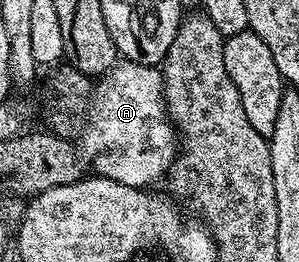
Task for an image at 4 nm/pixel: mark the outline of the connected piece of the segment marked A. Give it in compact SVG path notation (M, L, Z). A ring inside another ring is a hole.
M132 60L116 63L94 85L90 116L83 137L77 140L77 151L94 175L147 190L170 173L177 155L177 133L163 101L162 67Z

